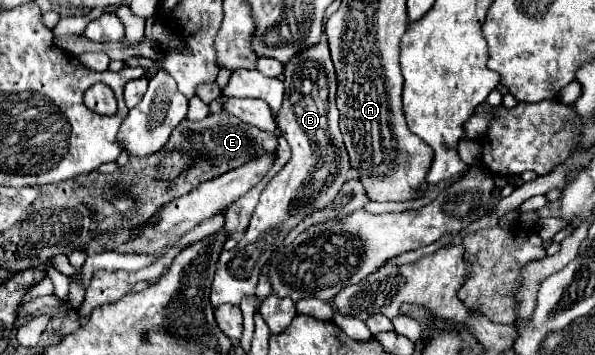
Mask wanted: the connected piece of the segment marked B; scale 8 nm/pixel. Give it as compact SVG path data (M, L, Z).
M326 35L316 47L300 51L284 65L284 103L274 119L292 149L292 157L264 187L244 237L234 249L220 253L210 291L212 307L222 303L240 305L244 297L254 295L262 265L284 243L286 235L304 219L304 213L312 215L328 207L348 179L350 161L338 129L336 73Z

